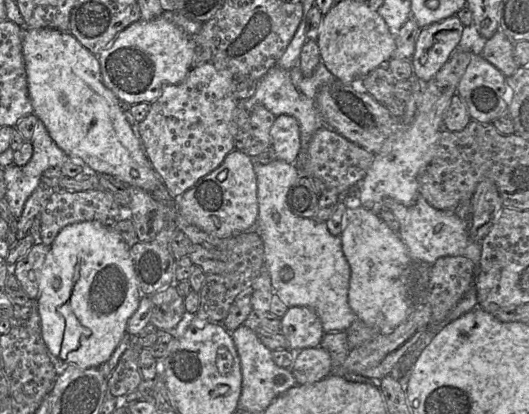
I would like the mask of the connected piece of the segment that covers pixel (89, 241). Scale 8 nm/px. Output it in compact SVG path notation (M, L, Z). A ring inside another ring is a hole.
M84 221L64 227L58 233L49 248L49 252L41 268L39 292L36 299L33 300L37 303L37 310L41 324L42 340L51 355L61 361L63 366L75 365L80 369L87 369L92 367L98 368L100 365L110 359L112 353L119 345L123 335L127 332L126 329L129 318L137 310L140 303L142 293L140 292L138 286L138 280L130 254L130 247L114 229L109 229L98 221ZM55 278L59 278L61 280L61 285L59 288L54 288L52 286L52 282Z

